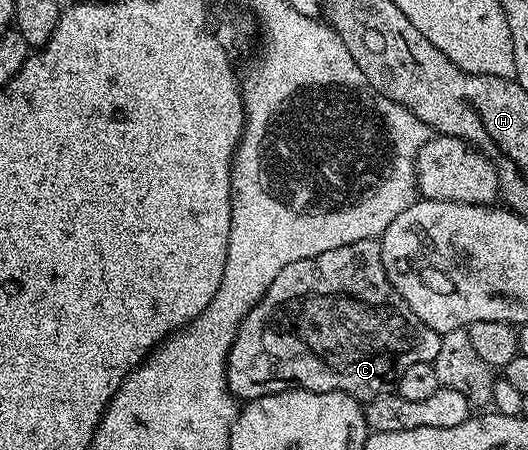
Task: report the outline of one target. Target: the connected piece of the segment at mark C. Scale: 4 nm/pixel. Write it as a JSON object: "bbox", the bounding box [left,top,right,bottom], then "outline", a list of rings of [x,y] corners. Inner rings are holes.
{"bbox":[229,240,441,403],"outline":[[[380,240],[347,243],[347,247],[323,251],[323,255],[287,263],[287,267],[275,275],[275,283],[267,287],[259,303],[237,327],[235,343],[229,352],[229,392],[245,403],[292,389],[339,391],[358,399],[378,397],[396,386],[399,375],[403,375],[407,367],[433,362],[439,352],[441,336],[407,307],[391,279],[387,279]]]}

